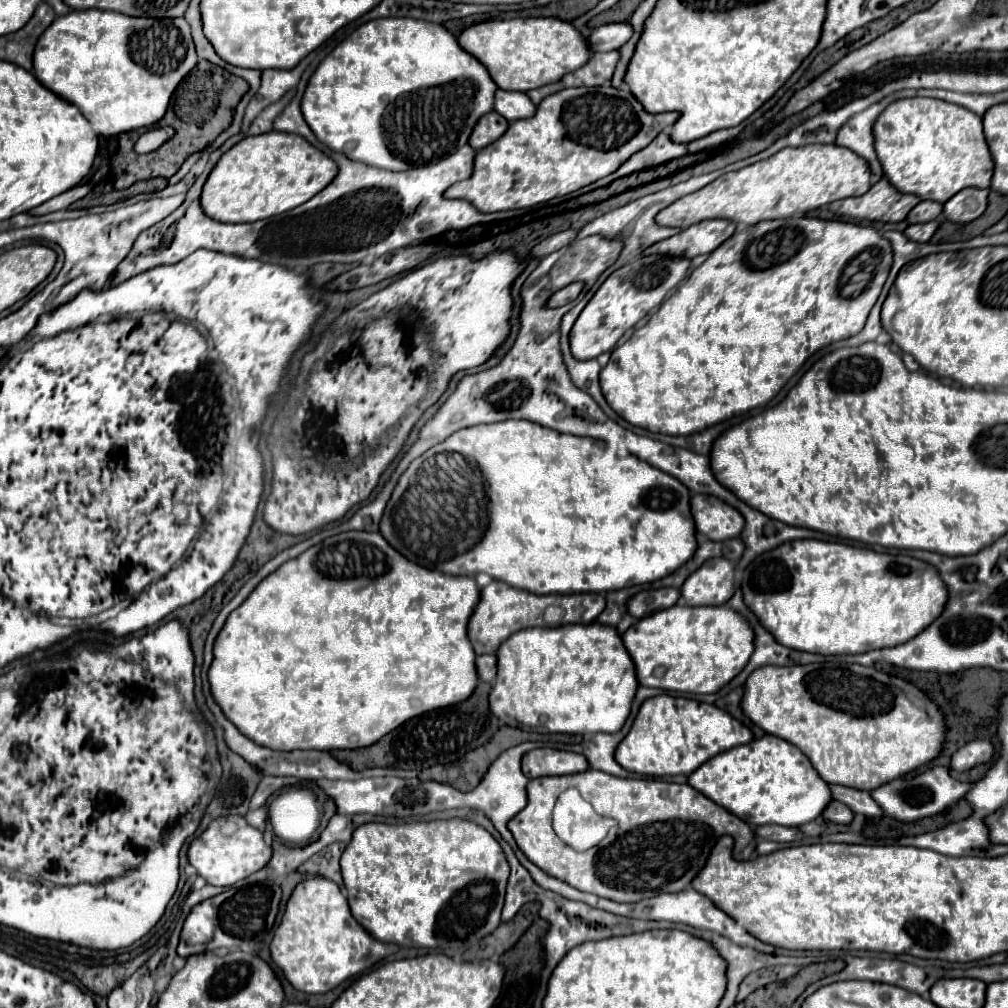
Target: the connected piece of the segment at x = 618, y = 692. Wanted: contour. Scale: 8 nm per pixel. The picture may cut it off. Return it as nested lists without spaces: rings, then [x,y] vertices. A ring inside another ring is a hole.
[[[601,623],[591,625],[571,625],[571,627],[541,627],[541,629],[527,629],[511,635],[511,639],[505,639],[497,651],[497,679],[489,693],[489,709],[491,713],[509,727],[547,727],[551,733],[595,733],[595,731],[619,731],[631,711],[631,701],[637,691],[637,679],[635,679],[635,665],[631,663],[631,657],[627,655],[627,649],[623,647],[623,641],[619,633]]]

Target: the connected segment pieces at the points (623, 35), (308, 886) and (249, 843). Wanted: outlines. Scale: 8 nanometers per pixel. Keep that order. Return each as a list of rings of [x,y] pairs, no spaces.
[[[609,23],[609,25],[601,25],[597,27],[587,43],[589,43],[589,49],[593,53],[597,51],[615,51],[619,49],[623,43],[627,43],[627,39],[631,37],[631,25],[629,23]]]
[[[311,877],[293,889],[269,949],[271,959],[297,991],[317,995],[363,973],[399,947],[373,939],[365,929],[361,931],[361,925],[349,913],[341,889],[325,877]]]
[[[233,815],[229,819],[221,817],[211,821],[209,827],[189,845],[187,859],[209,885],[227,887],[263,869],[271,859],[271,847],[263,841],[259,829],[251,827],[243,817]]]

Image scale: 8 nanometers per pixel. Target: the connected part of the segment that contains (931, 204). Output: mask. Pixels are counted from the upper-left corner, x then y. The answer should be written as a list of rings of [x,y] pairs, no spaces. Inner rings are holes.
[[[921,201],[907,215],[907,221],[909,223],[927,223],[927,221],[939,219],[941,213],[943,213],[943,203],[937,203],[937,201]]]

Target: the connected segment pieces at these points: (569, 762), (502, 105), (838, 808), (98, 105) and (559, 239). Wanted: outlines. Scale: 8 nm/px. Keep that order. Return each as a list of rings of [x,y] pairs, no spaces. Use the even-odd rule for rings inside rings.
[[[533,749],[525,753],[521,761],[523,773],[533,777],[545,777],[545,775],[569,775],[569,773],[581,773],[589,767],[587,759],[579,753],[571,751],[559,751],[559,749]]]
[[[499,89],[495,93],[495,111],[503,115],[507,121],[517,121],[523,117],[531,117],[535,113],[535,105],[525,93]]]
[[[831,801],[827,807],[825,807],[825,811],[821,813],[821,817],[825,819],[825,821],[833,821],[833,823],[851,823],[851,819],[853,819],[853,813],[851,813],[851,809],[849,807],[843,807],[843,803],[835,803],[835,801]]]
[[[87,9],[57,17],[39,37],[33,71],[39,83],[79,107],[99,135],[119,135],[155,125],[179,81],[197,65],[185,19],[149,19]]]
[[[563,231],[563,233],[551,235],[551,237],[547,237],[545,241],[541,241],[539,245],[535,245],[531,249],[531,257],[545,257],[545,255],[549,255],[549,253],[565,247],[569,241],[575,239],[575,235],[577,235],[575,231]]]

